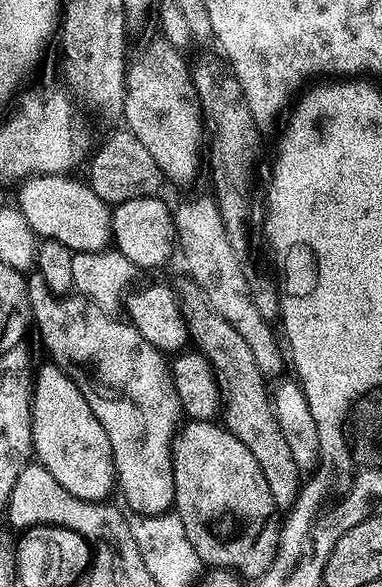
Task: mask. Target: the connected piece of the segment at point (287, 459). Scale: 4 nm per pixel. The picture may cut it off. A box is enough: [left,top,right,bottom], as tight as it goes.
[178,280,302,511]

